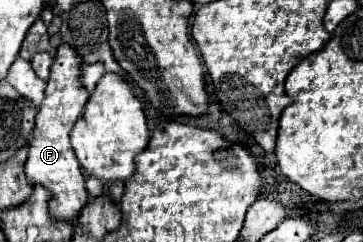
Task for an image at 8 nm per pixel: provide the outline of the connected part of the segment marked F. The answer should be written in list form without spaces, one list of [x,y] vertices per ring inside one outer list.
[[[61,44],[55,56],[55,62],[51,66],[51,76],[47,80],[45,88],[45,100],[39,106],[33,138],[29,142],[29,158],[25,164],[25,174],[31,182],[37,182],[45,186],[53,198],[49,202],[51,212],[57,218],[69,218],[75,220],[81,212],[81,208],[89,202],[89,194],[85,190],[85,174],[81,166],[77,166],[77,156],[73,154],[69,132],[81,114],[89,92],[81,84],[81,58],[77,58],[77,52],[69,44]]]

